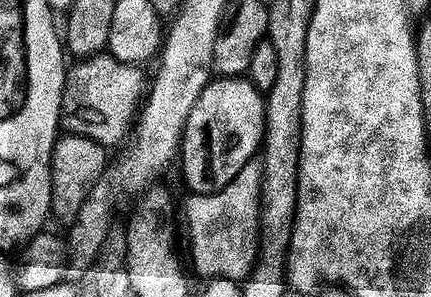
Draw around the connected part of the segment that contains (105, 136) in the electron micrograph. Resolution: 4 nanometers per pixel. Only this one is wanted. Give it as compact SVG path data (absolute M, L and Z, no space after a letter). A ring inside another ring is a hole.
M96 54L79 62L71 70L66 85L65 102L79 107L86 116L82 119L83 136L87 136L102 147L112 149L127 142L135 130L140 108L148 94L148 77L141 66L122 64L112 54Z

